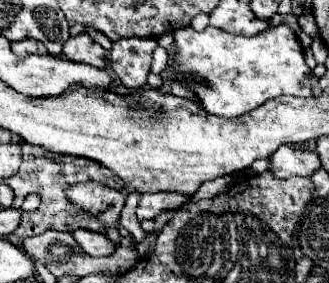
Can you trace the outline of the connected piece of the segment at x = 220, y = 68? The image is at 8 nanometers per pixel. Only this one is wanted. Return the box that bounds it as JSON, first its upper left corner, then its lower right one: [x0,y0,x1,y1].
[173,25,311,117]

